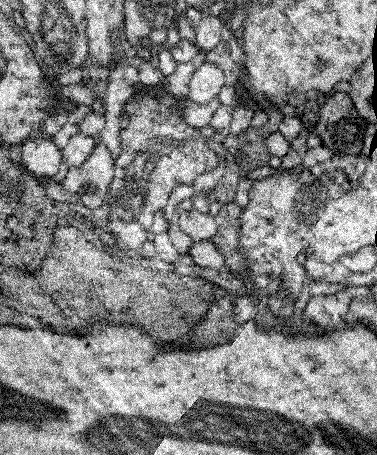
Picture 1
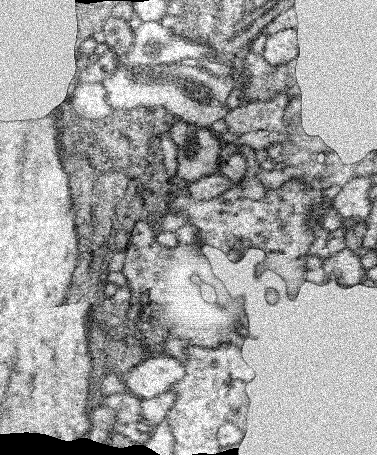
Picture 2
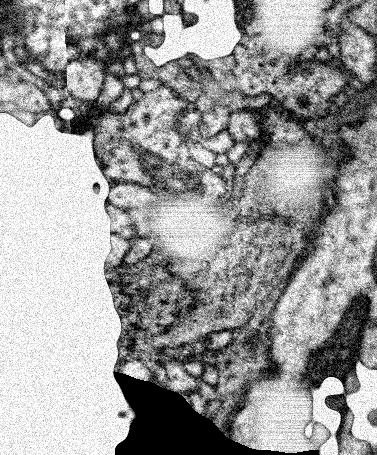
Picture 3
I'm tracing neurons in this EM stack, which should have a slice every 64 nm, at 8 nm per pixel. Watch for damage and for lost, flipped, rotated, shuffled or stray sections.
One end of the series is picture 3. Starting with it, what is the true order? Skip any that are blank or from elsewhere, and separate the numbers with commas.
3, 1, 2

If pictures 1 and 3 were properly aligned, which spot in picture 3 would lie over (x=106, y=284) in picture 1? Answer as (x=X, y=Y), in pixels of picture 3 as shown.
(x=248, y=226)

